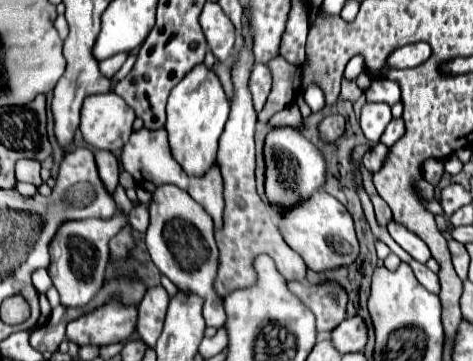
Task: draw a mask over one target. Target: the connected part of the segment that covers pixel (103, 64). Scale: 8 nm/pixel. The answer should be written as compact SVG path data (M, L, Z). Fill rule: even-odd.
M118 53L118 55L114 55L112 59L106 59L106 61L100 61L100 73L104 75L104 77L108 77L108 79L112 79L118 71L120 71L120 67L124 65L124 61L126 61L126 57L128 57L128 53Z

